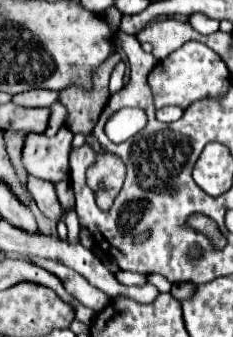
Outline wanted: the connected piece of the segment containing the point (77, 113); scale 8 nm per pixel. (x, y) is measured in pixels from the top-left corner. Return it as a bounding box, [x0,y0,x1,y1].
[59,53,121,139]

